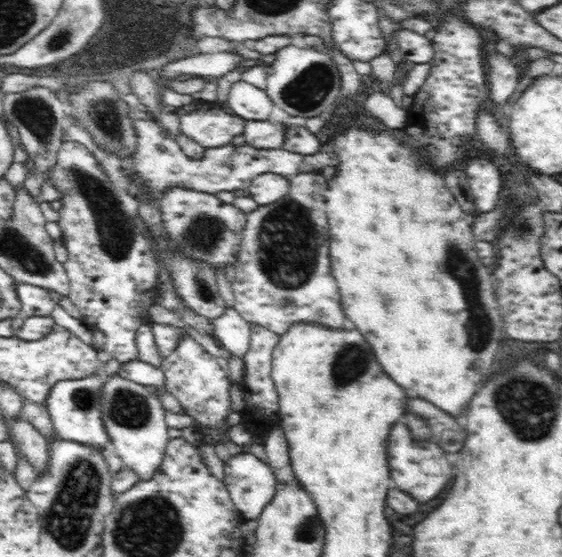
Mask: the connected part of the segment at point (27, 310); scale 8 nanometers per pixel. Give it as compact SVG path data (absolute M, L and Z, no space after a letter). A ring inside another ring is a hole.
M17 284L16 294L17 301L20 304L21 315L25 317L45 316L52 314L55 308L55 302L49 291L39 286L32 286L30 284Z

